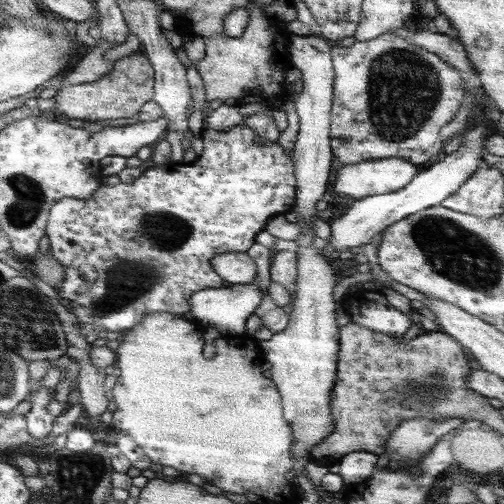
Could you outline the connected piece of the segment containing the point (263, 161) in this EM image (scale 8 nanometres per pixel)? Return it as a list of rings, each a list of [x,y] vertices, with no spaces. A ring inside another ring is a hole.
[[[242,122],[230,131],[216,131],[205,127],[201,134],[203,140],[202,152],[191,164],[173,163],[170,161],[164,167],[153,166],[146,168],[140,177],[132,183],[119,183],[116,185],[100,184],[91,197],[84,200],[77,198],[61,198],[49,210],[49,217],[45,228],[45,234],[50,241],[50,256],[66,271],[65,279],[56,288],[56,292],[66,300],[70,301],[74,317],[84,334],[88,332],[108,330],[111,336],[116,336],[120,330],[128,330],[142,318],[149,314],[158,312],[169,312],[170,314],[184,315],[189,311],[189,302],[192,294],[207,288],[224,287],[225,280],[218,276],[212,269],[210,262],[217,255],[227,253],[247,253],[247,250],[255,243],[256,235],[265,229],[265,224],[270,217],[284,215],[293,210],[295,205],[296,183],[291,153],[280,146],[277,142],[259,142],[255,132]]]

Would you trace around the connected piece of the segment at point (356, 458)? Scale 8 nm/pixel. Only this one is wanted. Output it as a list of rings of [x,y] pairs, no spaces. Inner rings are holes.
[[[350,452],[341,456],[340,476],[347,488],[353,484],[363,484],[377,470],[378,456],[368,452]]]

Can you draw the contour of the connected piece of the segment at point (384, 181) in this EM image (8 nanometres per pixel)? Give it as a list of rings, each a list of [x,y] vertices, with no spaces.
[[[384,158],[344,165],[338,171],[338,177],[334,183],[334,201],[342,200],[344,197],[361,199],[396,192],[407,186],[416,174],[418,174],[417,166],[401,158]]]

